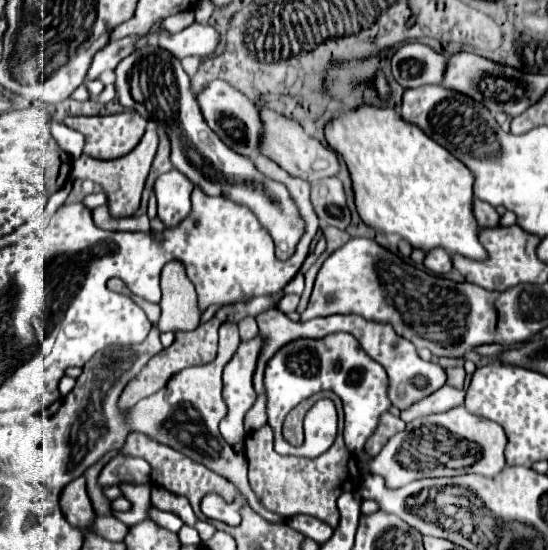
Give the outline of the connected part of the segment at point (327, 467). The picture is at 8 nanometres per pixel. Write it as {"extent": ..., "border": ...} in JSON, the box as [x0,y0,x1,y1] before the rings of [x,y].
{"extent":[244,392,362,528],"border":[[[332,392],[315,394],[296,406],[298,414],[302,414],[304,418],[308,410],[325,394],[326,398],[330,398],[335,404],[338,414],[338,432],[334,444],[324,454],[314,460],[276,454],[272,448],[272,428],[268,424],[248,434],[248,438],[244,440],[244,454],[248,460],[250,486],[266,508],[278,512],[280,516],[296,516],[296,514],[316,516],[322,518],[332,528],[336,528],[340,520],[336,500],[342,492],[358,490],[356,486],[362,483],[362,473],[358,461],[352,458],[352,452],[344,444],[344,414],[338,396],[333,396]]]}

